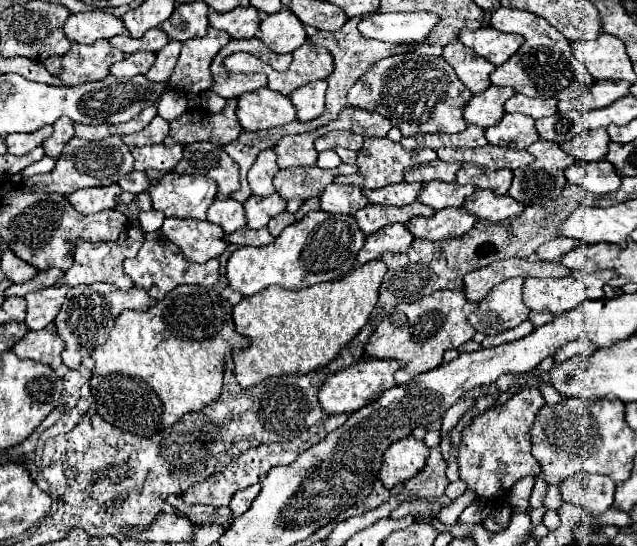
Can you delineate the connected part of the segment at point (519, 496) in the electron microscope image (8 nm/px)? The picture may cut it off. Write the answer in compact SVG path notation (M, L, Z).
M524 477L524 479L520 479L520 481L510 489L510 493L508 493L508 497L506 497L506 501L510 503L510 507L528 511L528 499L530 499L532 487L534 487L534 477Z

